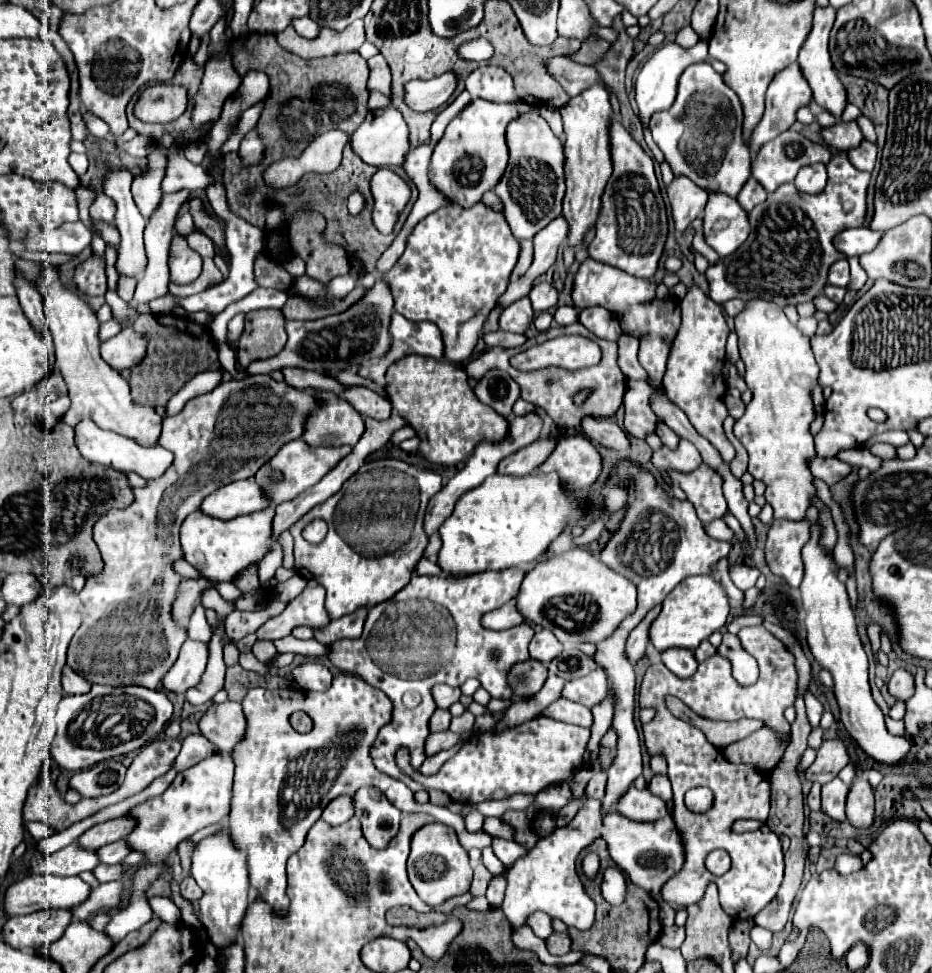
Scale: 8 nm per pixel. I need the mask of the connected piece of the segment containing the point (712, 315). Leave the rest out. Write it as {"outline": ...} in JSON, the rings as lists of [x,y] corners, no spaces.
{"outline":[[[691,287],[687,291],[679,307],[681,307],[683,321],[677,331],[675,343],[671,345],[667,371],[663,375],[663,389],[667,397],[685,411],[693,427],[703,437],[707,437],[713,443],[713,447],[721,453],[721,457],[729,463],[735,457],[735,449],[723,433],[723,419],[727,417],[723,395],[727,385],[719,375],[725,361],[725,341],[727,341],[729,327],[725,323],[721,305],[717,305],[697,287]]]}

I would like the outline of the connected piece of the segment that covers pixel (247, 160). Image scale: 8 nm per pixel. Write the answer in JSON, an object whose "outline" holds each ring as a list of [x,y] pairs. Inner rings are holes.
{"outline":[[[251,131],[243,141],[241,141],[241,147],[239,147],[239,157],[243,157],[243,163],[245,165],[251,165],[251,163],[259,163],[259,159],[263,159],[263,141],[257,139],[257,133]]]}

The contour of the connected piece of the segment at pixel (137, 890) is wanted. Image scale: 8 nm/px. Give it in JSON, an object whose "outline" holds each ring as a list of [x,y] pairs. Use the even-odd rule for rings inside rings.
{"outline":[[[211,755],[203,759],[199,765],[179,773],[175,781],[167,787],[163,795],[149,797],[149,801],[143,801],[135,805],[127,817],[135,821],[135,827],[125,837],[125,841],[131,845],[133,851],[139,851],[145,855],[143,865],[133,873],[131,877],[131,889],[129,899],[125,905],[121,905],[121,911],[117,911],[111,921],[105,927],[105,935],[113,939],[113,943],[119,943],[127,933],[141,929],[147,921],[151,921],[153,911],[147,903],[147,889],[155,879],[159,879],[163,873],[169,873],[171,867],[167,865],[167,857],[171,851],[177,849],[181,839],[191,837],[195,831],[219,823],[229,815],[229,803],[231,803],[231,785],[233,785],[233,761],[229,755]]]}

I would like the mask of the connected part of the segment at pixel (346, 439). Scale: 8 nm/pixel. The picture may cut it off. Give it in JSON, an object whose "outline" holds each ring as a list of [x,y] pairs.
{"outline":[[[315,393],[315,397],[323,401],[319,411],[307,419],[303,439],[311,447],[353,447],[365,431],[363,417],[333,393]]]}

